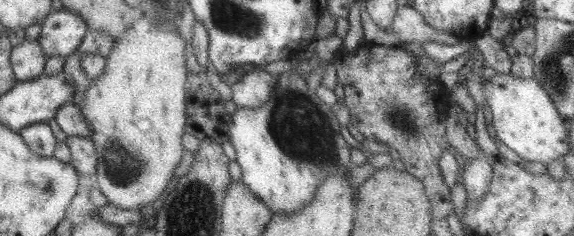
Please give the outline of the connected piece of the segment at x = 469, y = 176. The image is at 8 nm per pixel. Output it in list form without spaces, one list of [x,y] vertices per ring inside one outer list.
[[[479,155],[473,161],[466,162],[461,172],[461,180],[467,199],[479,201],[485,196],[491,182],[491,172],[491,159],[485,155]]]

